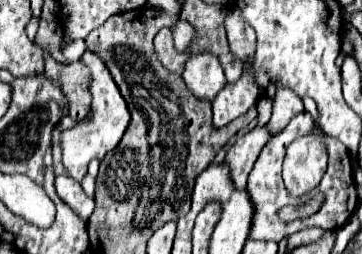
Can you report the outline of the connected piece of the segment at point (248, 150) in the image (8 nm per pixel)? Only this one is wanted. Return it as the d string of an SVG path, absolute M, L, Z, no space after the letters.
M264 126L262 128L252 128L242 138L238 138L234 146L228 148L228 154L224 158L224 166L228 166L230 178L232 178L232 186L236 190L244 190L246 188L248 172L252 170L260 150L268 142L268 138L270 136L268 136Z

